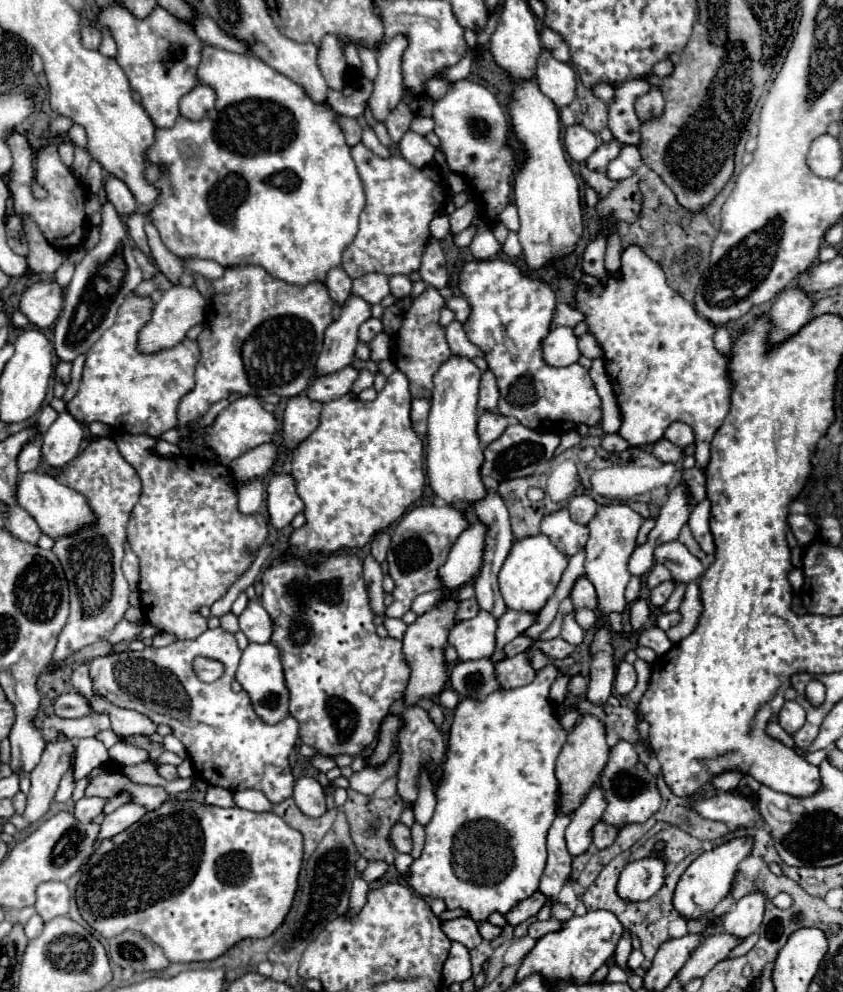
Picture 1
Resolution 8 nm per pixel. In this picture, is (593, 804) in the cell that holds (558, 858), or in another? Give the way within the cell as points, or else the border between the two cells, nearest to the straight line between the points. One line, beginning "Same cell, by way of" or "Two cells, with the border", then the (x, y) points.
Two cells, with the border (571, 814), (572, 818), (565, 832), (565, 840), (567, 841), (567, 848), (569, 854), (571, 854), (571, 856), (574, 857)

